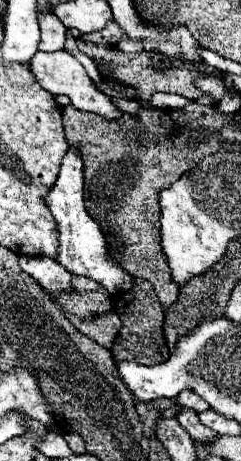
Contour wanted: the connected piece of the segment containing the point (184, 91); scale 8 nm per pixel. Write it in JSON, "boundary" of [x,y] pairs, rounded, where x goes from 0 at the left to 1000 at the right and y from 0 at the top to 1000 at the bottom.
{"boundary":[[[328,91],[328,104],[378,121],[402,139],[444,139],[461,134],[461,143],[444,143],[444,152],[461,152],[477,161],[477,169],[527,187],[560,187],[585,217],[618,217],[635,200],[710,200],[710,204],[743,204],[776,217],[817,217],[834,213],[834,195],[817,195],[817,187],[801,187],[801,156],[793,152],[743,152],[743,148],[710,148],[710,152],[635,152],[627,148],[627,121],[610,113],[560,113],[560,117],[527,117],[502,113],[485,104],[427,104],[427,100],[361,100],[344,91]]]}

